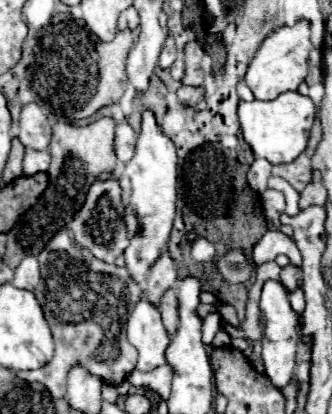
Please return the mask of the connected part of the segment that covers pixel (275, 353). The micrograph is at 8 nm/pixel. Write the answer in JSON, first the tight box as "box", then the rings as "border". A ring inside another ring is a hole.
{"box":[260,280,300,388],"border":[[[266,280],[262,286],[260,328],[262,328],[262,360],[266,366],[266,376],[272,380],[276,388],[282,388],[294,376],[296,344],[300,340],[300,334],[298,334],[298,316],[290,306],[286,288],[278,280]]]}

